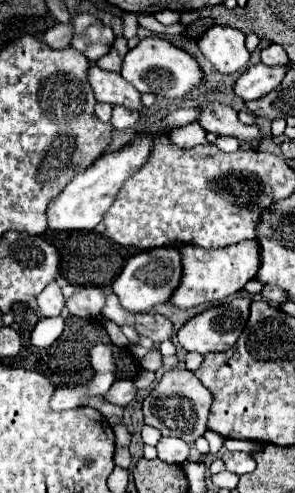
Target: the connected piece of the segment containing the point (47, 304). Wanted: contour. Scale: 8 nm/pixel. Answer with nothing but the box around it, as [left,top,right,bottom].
[37,282,65,316]

